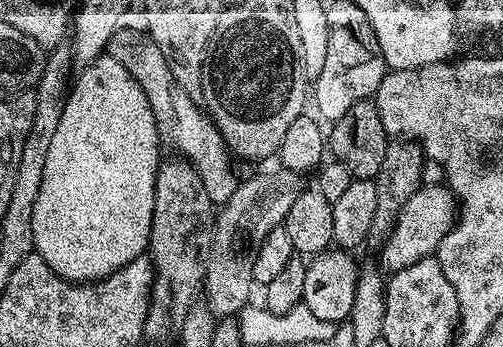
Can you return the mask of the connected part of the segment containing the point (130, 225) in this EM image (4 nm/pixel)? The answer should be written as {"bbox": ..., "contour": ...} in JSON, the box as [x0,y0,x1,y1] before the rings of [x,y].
{"bbox":[33,56,159,282],"contour":[[[98,56],[74,77],[61,110],[61,122],[45,158],[41,190],[33,206],[35,252],[59,276],[76,282],[103,280],[144,255],[151,242],[155,176],[159,173],[157,115],[141,86],[115,57]]]}

